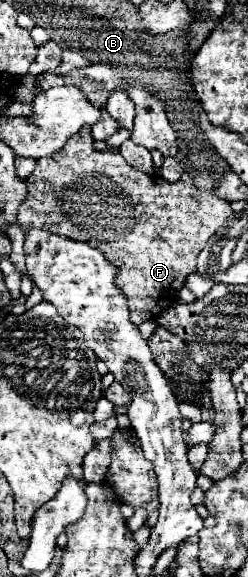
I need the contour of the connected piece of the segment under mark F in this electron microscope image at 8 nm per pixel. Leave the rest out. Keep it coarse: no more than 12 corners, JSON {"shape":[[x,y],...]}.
{"shape":[[96,151],[38,159],[22,229],[98,247],[134,325],[176,299],[230,201]]}

